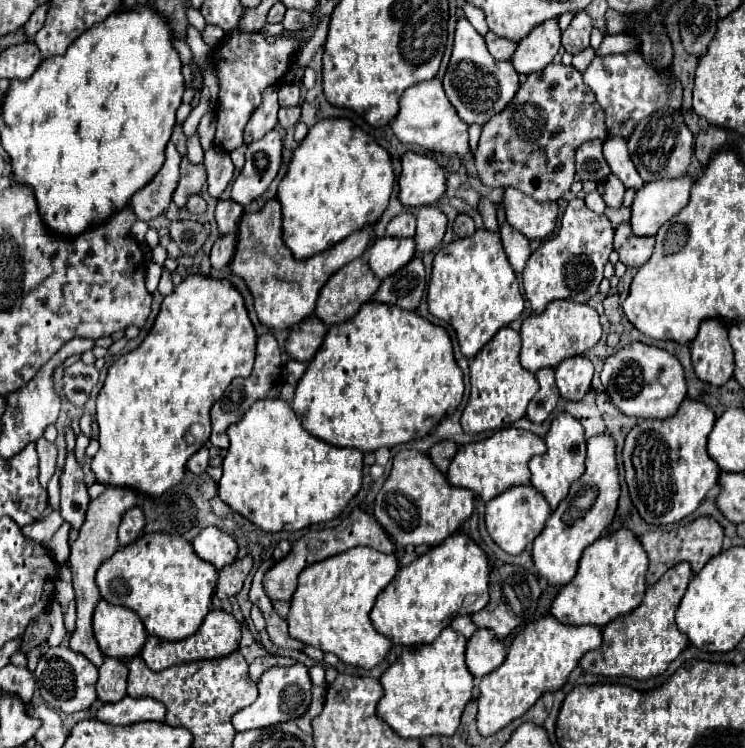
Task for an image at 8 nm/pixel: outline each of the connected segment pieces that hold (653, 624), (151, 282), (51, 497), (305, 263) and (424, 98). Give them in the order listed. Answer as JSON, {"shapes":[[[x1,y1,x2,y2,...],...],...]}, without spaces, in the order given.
{"shapes":[[[676,564,670,568,656,584,648,586,642,604,630,612,630,616,620,616,612,620,602,630,602,646,594,652,582,656,580,666,588,674,596,676,628,676,636,680,648,680,652,676,660,676,672,660,688,646,688,636,676,628,674,612,688,588,692,578,690,564]],[[150,264,150,266,148,266,148,272,146,272,146,286,148,286,148,292,150,292,150,294,156,292,158,282,160,282,160,274,162,274,162,266,160,266,160,264]],[[58,470,58,472,50,478,50,482,48,482,48,504,50,504,54,510,59,509,60,492,58,492,58,480,60,480,60,474,62,474,62,470]],[[278,200,266,202,266,206,258,212,244,212,238,224,236,252,230,262,230,272,240,276,252,292,258,320,272,330,286,330,308,318,316,308,316,298,326,280,344,264,360,258,370,242,370,228,364,228,312,258,296,260,282,242,280,226,282,212]],[[438,78,430,82,420,82,402,94,400,112,392,122,392,130,400,142,418,144,446,158,454,158,454,156,464,158,468,154,468,124,458,118]]]}

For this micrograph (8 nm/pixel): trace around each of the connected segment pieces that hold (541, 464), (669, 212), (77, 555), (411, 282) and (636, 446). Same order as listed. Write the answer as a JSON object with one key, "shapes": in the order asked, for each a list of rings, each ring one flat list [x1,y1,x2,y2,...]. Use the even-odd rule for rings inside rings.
{"shapes":[[[562,412,556,416,556,420,550,426,550,432,544,436,546,440,546,454,544,456,534,456,530,460,530,472,532,472,532,480,530,484,542,492,542,496,546,498,546,502,550,504,550,510,556,510,560,500,566,498,568,488,574,480,578,480,584,472,584,456,586,456,586,438,584,438,584,428,582,424,572,418,570,414]],[[684,174,674,180,656,180,644,184,632,204,632,230,638,236,656,236,656,232,676,216,686,204,696,176]],[[108,486,104,490,104,494,100,494,94,502,90,502,88,512,86,512,86,520,80,528,80,536,76,538,76,542,72,544,72,554,70,554,70,570,74,574,74,590,76,590,76,604,78,604,78,620,76,620,76,630,70,636,70,648,74,652,82,652,88,660,92,660,94,666,100,666,104,662,104,656,98,648,96,636,94,636,94,628,92,628,92,614,96,604,100,602,100,590,96,586,96,570,98,566,108,560,116,550,118,550,118,526,122,520,122,514,136,506,140,500,140,496,136,492,130,490,122,490,122,488,114,488]],[[414,258,400,272,384,278,372,300,392,304,402,310,416,310,424,294,424,286,426,286,426,272,422,260]],[[686,398,674,416,670,416,666,420,642,420,638,426,634,426,628,432,624,452,622,452,626,484,630,490,630,498,644,522,672,524,672,522,678,522,678,520,690,516,700,506,700,502,704,500,708,490,718,482,720,468,706,452,706,438,712,432,714,420,716,420,716,416,708,406,704,406,702,402,696,402,692,398]]]}

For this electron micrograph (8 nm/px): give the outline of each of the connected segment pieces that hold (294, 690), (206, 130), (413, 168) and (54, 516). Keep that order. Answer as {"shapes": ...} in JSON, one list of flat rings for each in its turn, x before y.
{"shapes":[[[298,662,288,666,288,668,274,666,274,668,266,670,262,674,262,678,258,680,258,688,260,688,258,700,254,704,250,704,248,708,242,708,240,712,236,712,232,718,236,732,266,728,266,726,286,722,286,720,296,720,298,716,306,714,306,710,312,702,312,680,310,680,308,668,304,664,298,664]],[[204,114,200,124,198,124,198,136,200,136,200,144,202,144,204,150,214,146,214,134,216,134,214,114]],[[406,152,398,178,398,200,408,208,430,206,440,200,446,190,446,172,430,156]],[[50,512,46,518,24,526,22,532,24,532,24,536,28,536,28,538,40,542,40,544,46,544,54,536,54,532,62,526,62,522,64,520,62,520,60,512]]]}

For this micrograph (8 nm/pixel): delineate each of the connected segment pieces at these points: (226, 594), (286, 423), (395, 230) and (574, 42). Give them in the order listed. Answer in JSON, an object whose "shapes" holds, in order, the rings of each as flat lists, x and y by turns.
{"shapes":[[[244,556,242,560,236,560,236,562,232,562,230,566,222,568,222,572,220,572,220,576,218,576,216,596,218,596,220,600,236,596,236,594,242,590,244,578,248,576,250,568,252,568,252,558,250,558,250,556]],[[258,400,238,424,228,428,230,448,224,456,220,498,264,532,302,530,342,514,362,486,362,452,334,448,310,436,288,402]],[[404,212,396,218,390,220,386,234,394,236,394,238,412,238,416,232,416,218,412,212]],[[580,12,574,16,566,32,562,34,562,46,568,54,578,54,590,46,590,32,592,32,592,20,586,12]]]}

